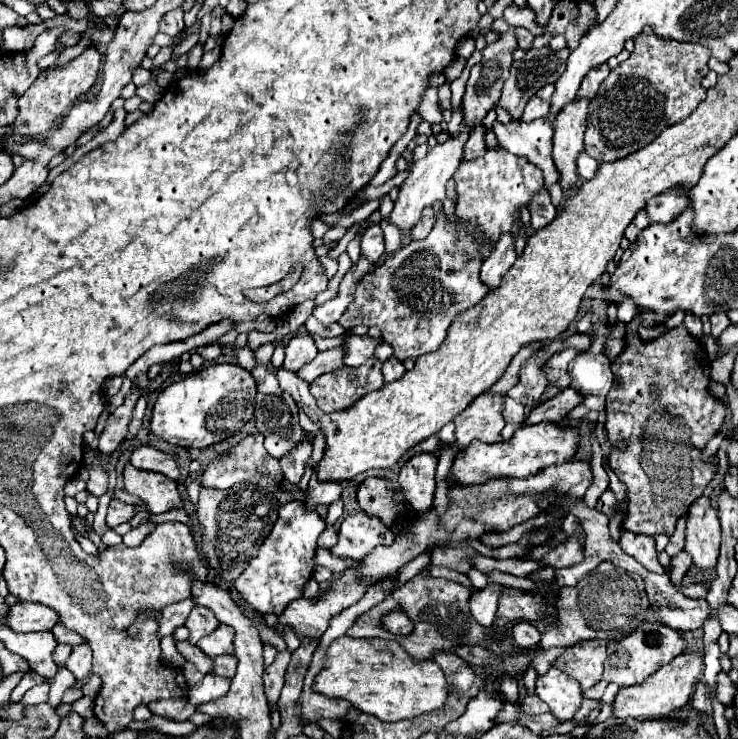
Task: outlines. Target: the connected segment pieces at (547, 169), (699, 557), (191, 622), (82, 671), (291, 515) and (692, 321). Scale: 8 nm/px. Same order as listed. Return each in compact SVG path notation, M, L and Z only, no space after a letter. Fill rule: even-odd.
M535 119L531 123L509 121L507 125L495 121L491 129L497 135L497 141L505 145L509 153L529 157L529 161L543 171L547 191L559 181L559 173L551 159L553 129L547 121L543 119Z
M699 497L689 509L685 551L693 557L695 567L709 571L717 565L719 547L721 523L717 517L717 509L711 505L711 499Z
M195 605L195 609L189 613L185 627L189 629L189 643L197 645L197 641L205 635L209 635L211 631L215 631L219 627L219 621L213 617L213 611L201 605Z
M77 645L71 651L71 657L67 659L67 669L77 677L77 681L91 677L91 649L89 645Z
M289 501L279 509L279 517L275 521L273 531L259 547L255 559L251 559L249 567L241 573L241 577L233 583L239 595L259 613L281 615L289 601L303 597L303 589L313 575L315 567L315 547L317 537L325 529L325 521L315 511L305 511L301 501Z
M687 313L685 315L685 321L683 321L683 325L687 325L689 327L689 333L693 333L697 339L701 337L701 319L697 317L697 315L693 315L693 313Z

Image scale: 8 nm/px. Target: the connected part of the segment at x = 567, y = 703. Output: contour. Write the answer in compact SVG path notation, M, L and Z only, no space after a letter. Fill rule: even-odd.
M551 667L543 677L537 679L535 695L545 701L551 713L561 721L569 721L583 701L581 687L577 685L577 681L573 681L573 677L569 677L557 667Z

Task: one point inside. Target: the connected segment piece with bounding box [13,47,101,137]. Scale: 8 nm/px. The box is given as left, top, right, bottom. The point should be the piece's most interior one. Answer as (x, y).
(57, 89)

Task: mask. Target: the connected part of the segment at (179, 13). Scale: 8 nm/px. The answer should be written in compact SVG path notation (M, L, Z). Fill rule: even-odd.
M181 7L169 11L161 19L161 25L159 25L159 31L167 33L167 35L179 35L183 29L185 29L185 23L183 23L183 9Z

